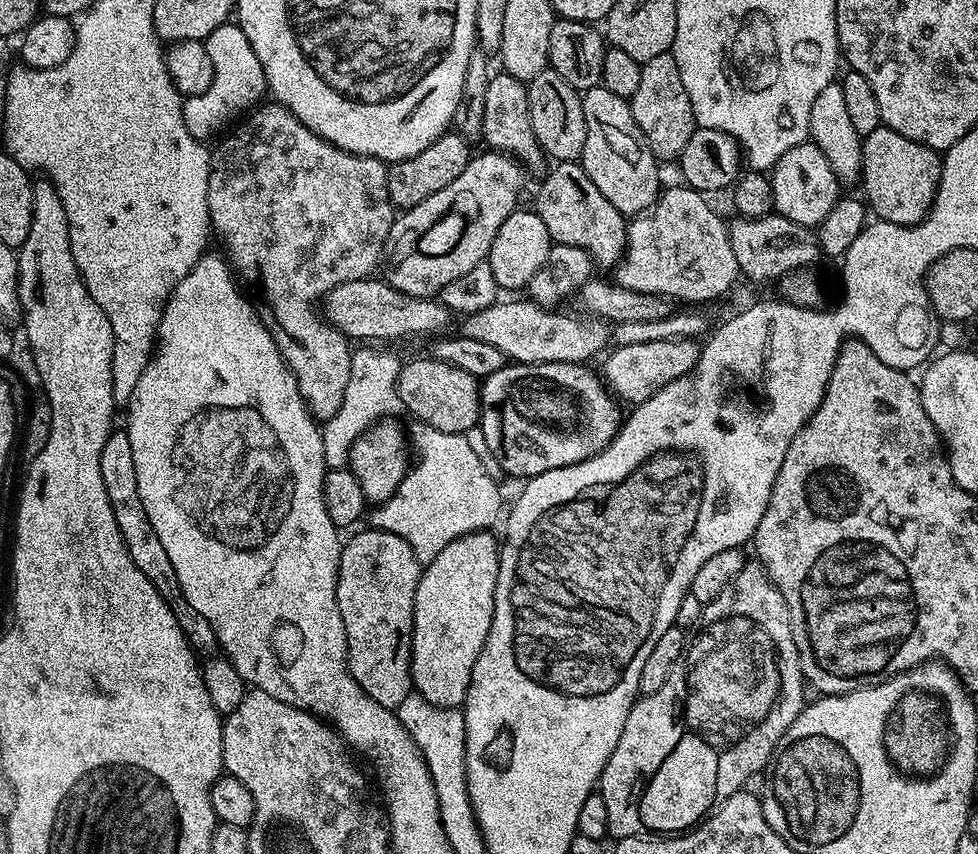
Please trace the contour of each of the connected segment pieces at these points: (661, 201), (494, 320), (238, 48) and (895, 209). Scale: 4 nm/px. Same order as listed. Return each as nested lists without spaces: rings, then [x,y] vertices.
[[[687,186],[680,188],[665,187],[652,205],[639,216],[631,217],[628,226],[628,245],[619,264],[615,265],[615,283],[626,290],[642,294],[667,296],[673,302],[685,300],[685,305],[700,306],[703,300],[716,300],[732,288],[742,273],[738,258],[734,258],[734,246],[728,233],[728,224],[708,205],[709,197],[702,192],[695,192]]]
[[[523,299],[508,300],[505,304],[497,302],[486,306],[486,310],[478,310],[474,314],[464,316],[462,335],[474,338],[475,341],[488,342],[500,350],[509,361],[517,364],[583,364],[591,361],[591,356],[599,357],[609,347],[608,339],[612,336],[611,330],[613,331],[609,321],[599,318],[575,320],[572,316],[563,316],[560,310],[549,310],[533,304],[531,299]]]
[[[237,23],[223,24],[207,36],[204,44],[214,66],[214,78],[202,94],[187,97],[183,106],[187,129],[201,142],[226,124],[231,125],[242,112],[253,109],[267,93],[265,68]]]
[[[880,127],[863,137],[864,162],[862,165],[863,199],[877,220],[910,226],[922,220],[936,197],[940,181],[941,153],[930,146],[910,142],[894,130]]]

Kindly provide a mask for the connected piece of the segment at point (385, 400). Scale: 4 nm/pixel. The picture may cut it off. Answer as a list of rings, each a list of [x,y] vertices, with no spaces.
[[[360,346],[352,353],[350,378],[346,382],[346,394],[342,394],[342,406],[334,418],[323,421],[322,454],[328,468],[343,468],[348,463],[348,451],[368,428],[373,428],[379,420],[395,417],[401,411],[400,395],[396,393],[396,383],[400,377],[402,360],[384,346]]]

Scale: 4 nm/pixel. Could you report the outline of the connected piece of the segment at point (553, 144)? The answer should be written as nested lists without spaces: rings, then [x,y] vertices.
[[[545,70],[533,80],[527,81],[528,109],[530,110],[530,126],[534,130],[534,138],[540,143],[540,150],[545,157],[556,162],[579,161],[582,150],[586,146],[586,114],[581,93],[562,74]]]

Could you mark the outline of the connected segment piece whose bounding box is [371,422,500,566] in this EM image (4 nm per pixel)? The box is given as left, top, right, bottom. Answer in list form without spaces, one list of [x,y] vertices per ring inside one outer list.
[[[419,422],[413,425],[410,428],[410,448],[415,456],[414,463],[402,478],[396,493],[373,511],[376,513],[371,523],[385,532],[398,534],[398,538],[404,539],[410,550],[414,550],[414,558],[418,558],[420,565],[427,566],[442,554],[442,550],[446,550],[446,546],[450,546],[450,542],[477,531],[478,526],[484,530],[493,527],[491,524],[500,512],[500,488],[467,435],[434,430],[434,426]]]

